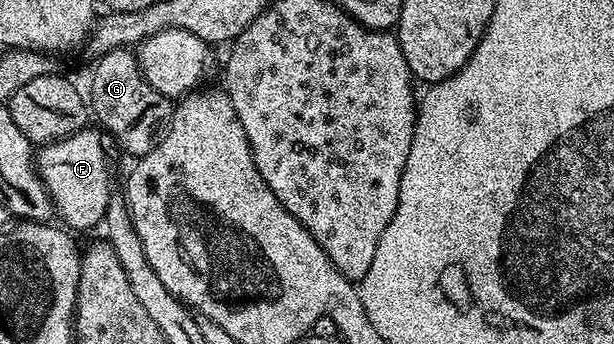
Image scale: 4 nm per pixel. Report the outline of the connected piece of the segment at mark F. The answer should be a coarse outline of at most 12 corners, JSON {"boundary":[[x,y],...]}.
{"boundary":[[88,125],[42,144],[39,180],[75,233],[102,224],[111,167]]}

